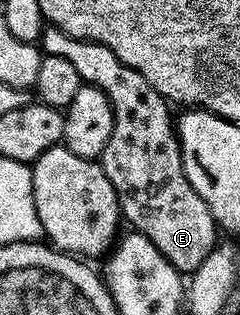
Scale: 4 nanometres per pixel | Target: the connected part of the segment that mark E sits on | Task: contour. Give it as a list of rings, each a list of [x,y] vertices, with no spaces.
[[[49,25],[40,35],[38,46],[44,54],[62,56],[62,60],[70,60],[81,83],[96,86],[110,100],[114,112],[114,128],[98,161],[103,166],[110,184],[114,184],[123,221],[127,225],[129,222],[132,225],[129,227],[135,233],[146,236],[146,240],[150,240],[150,244],[154,244],[154,248],[158,248],[158,252],[162,252],[162,256],[166,256],[166,260],[170,260],[172,267],[179,270],[181,275],[195,274],[202,260],[206,260],[206,256],[210,256],[210,252],[218,245],[218,227],[210,208],[202,200],[202,196],[194,192],[190,180],[186,180],[184,175],[180,139],[176,137],[174,114],[172,118],[171,112],[168,111],[169,103],[148,83],[142,72],[122,64],[122,60],[118,60],[118,56],[114,56],[108,46],[89,42],[86,38],[75,38],[54,25]]]

